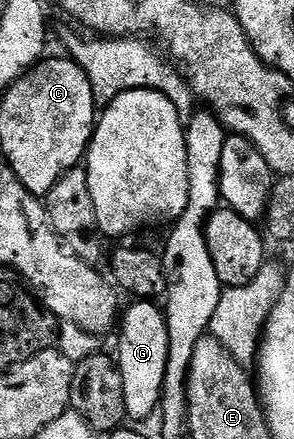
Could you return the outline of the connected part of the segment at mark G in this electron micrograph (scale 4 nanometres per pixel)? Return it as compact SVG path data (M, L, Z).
M138 300L122 314L118 331L117 366L122 376L127 419L144 420L155 415L164 387L166 356L168 355L168 333L163 311L150 300Z

